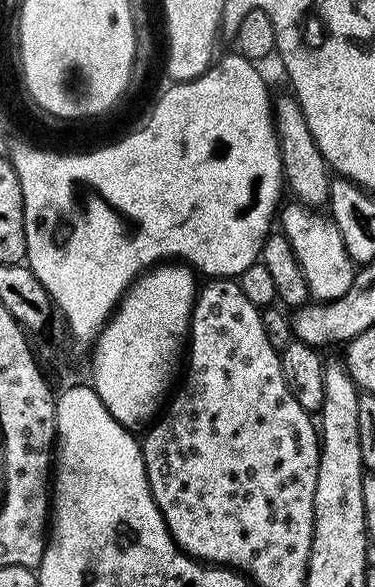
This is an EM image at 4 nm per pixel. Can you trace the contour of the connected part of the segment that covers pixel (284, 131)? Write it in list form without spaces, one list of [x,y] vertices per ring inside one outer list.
[[[292,93],[285,94],[275,94],[272,99],[285,190],[289,194],[291,191],[294,194],[291,196],[304,207],[325,208],[330,201],[331,169],[324,161],[324,153],[320,153],[320,145],[316,145],[316,137],[312,137],[312,129],[308,129],[308,121],[304,117],[304,109],[300,109],[298,98]]]

